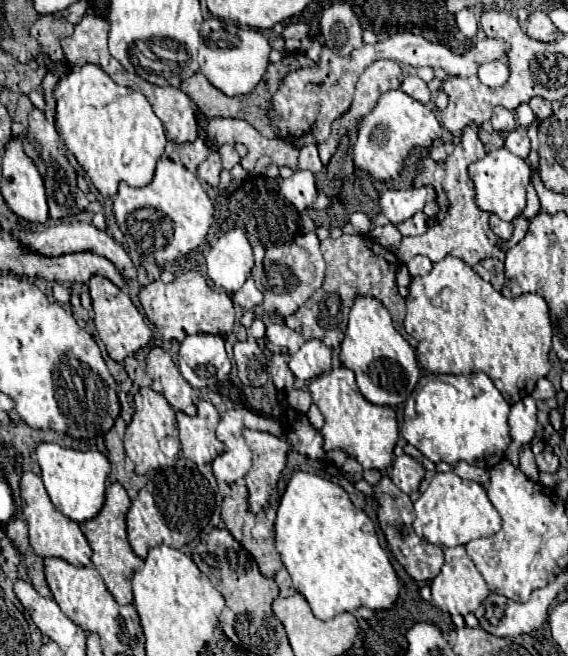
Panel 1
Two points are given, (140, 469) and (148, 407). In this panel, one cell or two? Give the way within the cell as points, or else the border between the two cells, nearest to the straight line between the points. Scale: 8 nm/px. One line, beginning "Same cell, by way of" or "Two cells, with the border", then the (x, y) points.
Same cell, by way of (143, 467), (149, 430)

